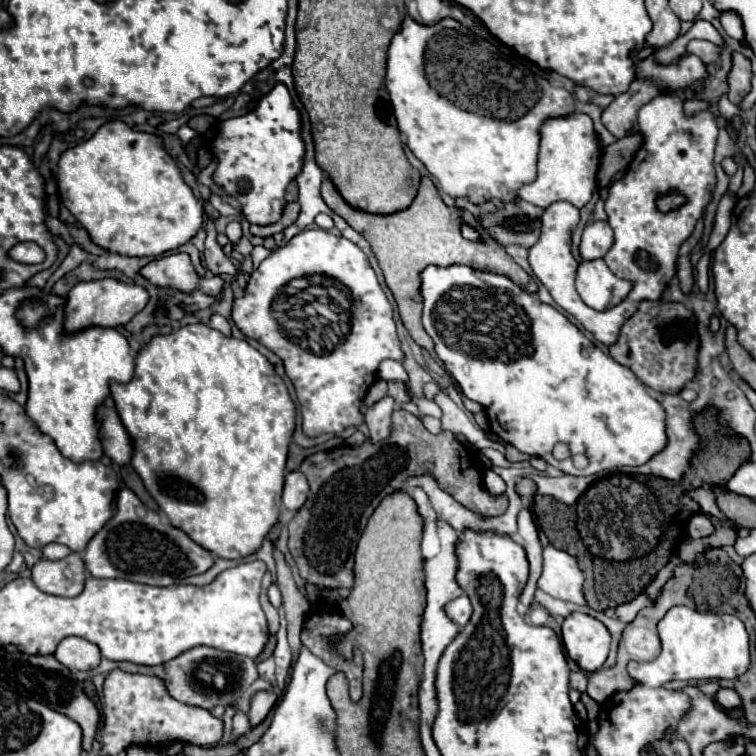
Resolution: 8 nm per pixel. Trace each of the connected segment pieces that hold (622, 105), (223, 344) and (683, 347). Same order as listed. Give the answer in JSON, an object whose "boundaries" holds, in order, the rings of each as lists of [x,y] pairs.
{"boundaries":[[[[634,80],[630,90],[618,94],[614,102],[602,112],[602,124],[616,136],[622,138],[628,132],[636,132],[636,116],[638,110],[648,104],[658,94],[652,80]]],[[[190,324],[184,326],[168,336],[156,336],[152,342],[140,350],[136,356],[136,370],[134,378],[128,384],[118,384],[112,382],[112,398],[116,402],[116,410],[122,418],[122,424],[126,426],[132,444],[134,444],[134,456],[132,456],[132,466],[142,478],[146,490],[150,496],[158,502],[158,506],[168,514],[170,522],[184,530],[196,544],[202,548],[210,550],[218,558],[246,558],[250,554],[256,554],[268,536],[268,532],[276,526],[280,518],[280,496],[282,496],[282,484],[284,484],[284,470],[286,470],[286,456],[288,456],[288,446],[296,428],[296,408],[294,402],[288,394],[286,386],[280,386],[282,378],[274,372],[274,366],[262,356],[254,346],[250,346],[246,340],[238,338],[226,338],[218,330],[212,330],[210,326],[204,324]]],[[[642,302],[638,312],[626,320],[620,330],[620,338],[610,346],[610,356],[630,368],[640,382],[656,392],[680,392],[696,372],[698,356],[698,334],[696,316],[684,304],[672,302]]]]}

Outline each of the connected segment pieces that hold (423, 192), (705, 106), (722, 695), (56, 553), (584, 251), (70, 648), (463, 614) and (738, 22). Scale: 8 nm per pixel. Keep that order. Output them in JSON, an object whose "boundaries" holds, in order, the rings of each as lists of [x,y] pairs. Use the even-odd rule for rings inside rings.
{"boundaries":[[[[324,178],[324,184],[328,184],[328,206],[330,206],[330,208],[332,208],[332,210],[334,210],[334,212],[336,212],[336,214],[340,214],[340,216],[342,216],[342,218],[344,218],[344,220],[346,220],[346,222],[348,222],[348,224],[350,224],[350,226],[352,226],[352,228],[354,228],[354,230],[356,230],[356,232],[360,232],[360,234],[362,234],[362,236],[364,236],[364,238],[366,238],[366,240],[368,240],[368,244],[370,244],[370,246],[372,246],[372,252],[374,252],[374,254],[376,254],[376,258],[378,258],[378,264],[380,264],[380,268],[382,268],[382,272],[384,272],[384,280],[386,280],[386,286],[388,286],[388,288],[390,288],[390,292],[392,292],[392,294],[394,294],[394,298],[396,298],[396,304],[398,304],[398,310],[400,310],[400,320],[402,320],[402,324],[404,324],[404,326],[406,326],[406,330],[408,330],[408,334],[410,334],[410,336],[412,336],[412,338],[414,338],[414,342],[416,342],[416,344],[420,344],[420,346],[424,346],[424,348],[426,348],[426,350],[428,350],[428,352],[430,352],[430,354],[434,354],[434,344],[432,344],[432,338],[430,338],[430,336],[428,336],[428,334],[426,334],[426,330],[424,330],[424,328],[422,328],[422,320],[420,320],[420,306],[422,306],[422,296],[420,296],[420,272],[422,272],[422,270],[424,270],[424,268],[426,268],[426,266],[428,266],[428,264],[438,264],[438,266],[450,266],[450,264],[466,264],[466,266],[470,266],[470,268],[476,268],[476,270],[484,270],[484,272],[494,272],[494,274],[502,274],[502,276],[506,276],[506,278],[510,278],[510,280],[514,280],[514,284],[518,284],[518,286],[520,286],[520,288],[524,288],[524,290],[528,290],[528,292],[536,292],[536,282],[534,282],[534,280],[532,280],[532,278],[530,278],[530,276],[528,276],[528,274],[526,274],[526,272],[524,272],[524,270],[522,270],[522,268],[520,268],[520,266],[518,266],[518,264],[516,264],[516,262],[514,262],[514,260],[512,260],[512,256],[508,256],[508,254],[506,254],[506,250],[504,250],[504,246],[502,246],[502,244],[500,244],[500,242],[496,242],[496,240],[494,240],[494,238],[492,238],[492,236],[490,236],[490,234],[488,234],[488,232],[486,232],[486,230],[484,230],[484,228],[482,228],[482,226],[480,226],[480,224],[476,224],[476,220],[474,220],[474,216],[472,216],[472,214],[468,214],[468,212],[466,212],[466,210],[458,210],[458,208],[456,208],[456,210],[452,210],[452,220],[450,220],[450,208],[448,208],[448,206],[446,206],[446,204],[444,204],[444,202],[442,202],[442,198],[440,198],[440,194],[438,194],[438,190],[436,190],[436,186],[434,186],[434,182],[432,182],[432,180],[430,180],[430,178],[422,178],[422,182],[420,182],[420,190],[418,190],[418,194],[416,194],[416,198],[414,198],[414,202],[412,202],[412,204],[410,204],[410,206],[408,206],[408,208],[406,208],[406,210],[402,210],[402,212],[394,212],[394,214],[390,214],[390,216],[388,216],[388,214],[386,214],[386,216],[382,216],[382,214],[370,214],[370,212],[364,212],[364,210],[358,210],[358,208],[352,208],[352,206],[350,206],[350,204],[348,204],[348,202],[346,202],[346,200],[344,200],[344,198],[342,198],[342,196],[340,196],[340,192],[338,192],[338,190],[336,190],[336,186],[334,186],[334,184],[332,184],[332,180],[330,180],[330,178]],[[460,220],[466,220],[466,222],[472,222],[472,226],[480,226],[480,234],[482,234],[482,238],[484,238],[484,242],[482,242],[482,244],[474,244],[474,242],[470,242],[470,240],[466,240],[466,238],[462,238],[462,234],[460,234]]],[[[686,100],[684,102],[686,116],[694,116],[694,112],[702,112],[702,110],[710,110],[710,102],[704,102],[704,100]]],[[[720,688],[714,696],[710,696],[712,700],[716,700],[722,708],[736,708],[742,704],[740,696],[736,694],[736,690],[730,690],[730,688]]],[[[48,544],[48,546],[42,548],[42,556],[48,558],[48,560],[62,560],[68,554],[70,554],[70,550],[66,546],[62,546],[62,544]]],[[[594,220],[582,232],[580,256],[584,260],[602,258],[608,252],[608,248],[612,246],[612,242],[614,242],[614,234],[612,234],[610,224],[604,220]]],[[[78,636],[64,638],[58,644],[54,656],[70,670],[94,670],[102,660],[100,648]]],[[[464,594],[464,596],[456,598],[454,602],[450,602],[450,604],[446,606],[446,612],[448,612],[448,616],[450,616],[454,622],[458,622],[460,626],[468,624],[468,622],[470,622],[470,616],[472,616],[472,606],[470,606],[468,596]]],[[[727,11],[721,15],[721,24],[725,33],[736,40],[744,40],[744,28],[742,18],[733,11]]]]}

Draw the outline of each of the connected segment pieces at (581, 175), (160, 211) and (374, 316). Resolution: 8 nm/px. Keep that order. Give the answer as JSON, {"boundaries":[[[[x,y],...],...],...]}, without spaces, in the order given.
{"boundaries":[[[[572,112],[566,116],[554,116],[542,122],[540,132],[540,152],[538,152],[538,176],[532,184],[518,188],[518,196],[534,206],[548,208],[552,202],[566,200],[576,208],[590,202],[596,190],[596,174],[600,166],[600,142],[592,124],[592,118],[582,112]]],[[[122,120],[106,122],[98,132],[76,148],[66,150],[58,162],[58,192],[72,216],[86,228],[90,240],[120,256],[150,256],[176,251],[202,226],[202,206],[184,182],[176,160],[166,152],[160,136],[138,132]]],[[[320,228],[302,230],[252,272],[244,296],[234,300],[232,320],[246,338],[260,342],[282,358],[300,402],[302,430],[312,438],[320,434],[338,434],[348,426],[358,426],[364,420],[360,404],[376,380],[378,364],[386,358],[398,362],[404,358],[396,336],[392,306],[380,288],[366,254],[350,240]]]]}

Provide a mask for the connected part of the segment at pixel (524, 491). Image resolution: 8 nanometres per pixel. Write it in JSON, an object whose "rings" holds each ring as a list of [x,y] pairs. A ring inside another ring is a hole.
{"rings":[[[524,478],[524,480],[520,480],[520,482],[516,484],[516,490],[518,490],[518,494],[520,494],[522,498],[532,500],[532,496],[536,494],[536,484],[534,484],[534,480]]]}

